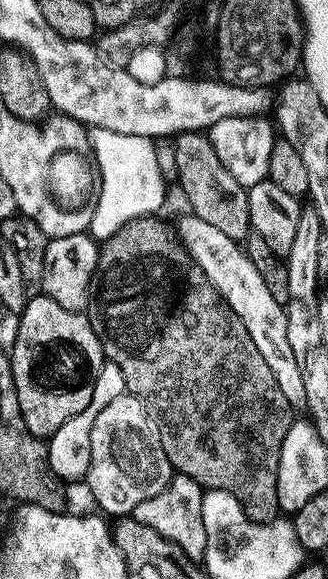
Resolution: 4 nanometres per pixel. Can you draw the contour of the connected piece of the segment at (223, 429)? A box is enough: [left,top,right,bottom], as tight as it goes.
[88,215,295,521]

